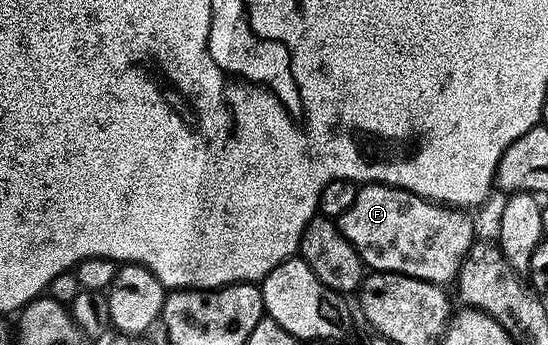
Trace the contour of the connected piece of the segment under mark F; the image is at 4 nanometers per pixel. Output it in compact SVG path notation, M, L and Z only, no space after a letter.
M383 183L360 186L357 201L353 201L349 213L342 215L337 224L340 233L353 245L372 272L388 271L399 275L399 187L387 187Z

